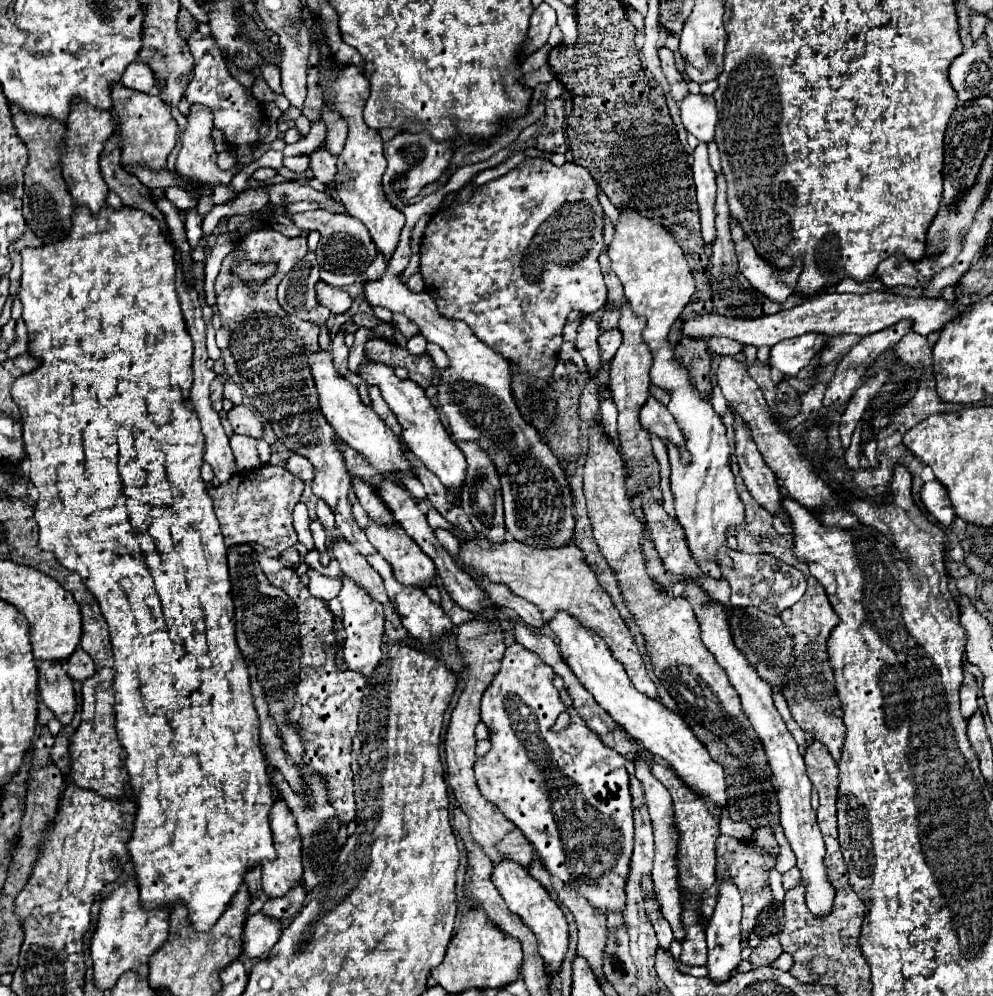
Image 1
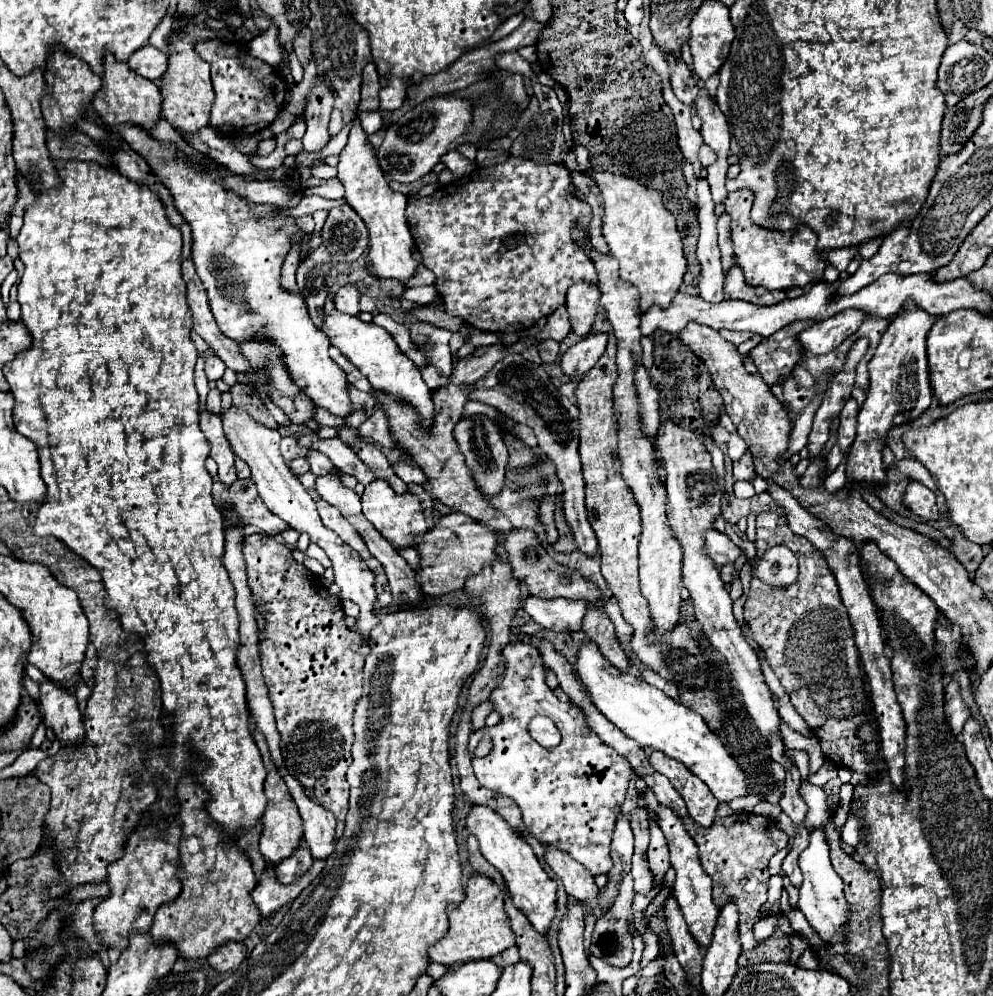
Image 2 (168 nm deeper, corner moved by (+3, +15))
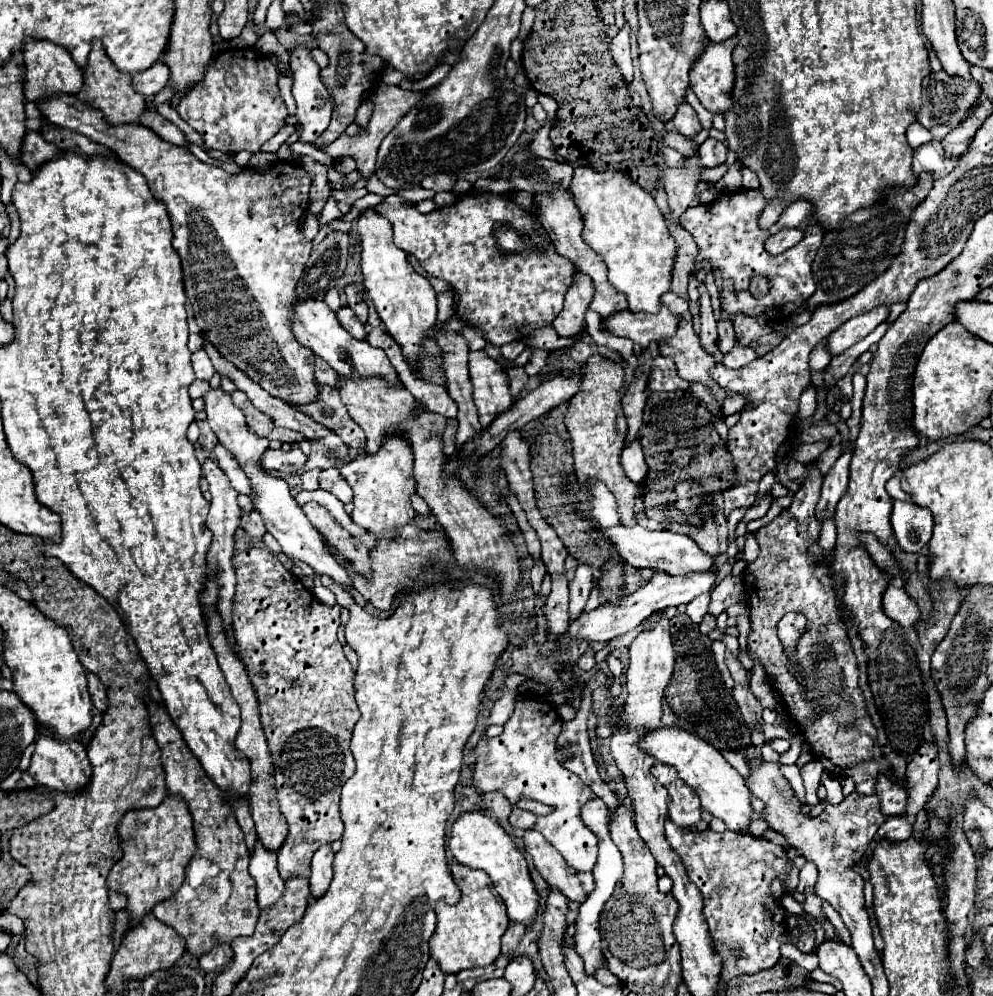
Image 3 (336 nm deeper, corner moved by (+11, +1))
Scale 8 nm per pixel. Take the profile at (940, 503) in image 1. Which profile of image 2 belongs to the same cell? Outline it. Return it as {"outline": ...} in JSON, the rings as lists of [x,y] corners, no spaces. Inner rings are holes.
{"outline":[[[911,481],[905,489],[903,495],[903,505],[915,513],[917,517],[925,519],[925,521],[937,521],[939,519],[939,509],[937,509],[937,501],[935,501],[935,493],[931,489],[927,489],[925,485]]]}

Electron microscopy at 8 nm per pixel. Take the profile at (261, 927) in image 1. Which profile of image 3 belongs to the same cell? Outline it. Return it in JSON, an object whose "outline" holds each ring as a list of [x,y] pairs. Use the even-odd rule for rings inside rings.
{"outline":[[[259,841],[253,847],[249,873],[257,881],[257,905],[267,909],[285,893],[285,883],[277,873],[277,855],[269,853]]]}

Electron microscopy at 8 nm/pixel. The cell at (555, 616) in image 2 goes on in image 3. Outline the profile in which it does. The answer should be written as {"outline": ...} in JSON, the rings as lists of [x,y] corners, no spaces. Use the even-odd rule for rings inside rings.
{"outline":[[[711,569],[705,571],[705,573],[693,573],[693,575],[685,575],[685,577],[671,577],[671,575],[665,575],[665,573],[659,571],[657,575],[653,575],[653,579],[647,585],[643,585],[635,593],[627,595],[621,605],[613,607],[613,605],[603,603],[599,609],[595,609],[591,613],[583,613],[581,617],[569,621],[569,627],[567,627],[565,635],[559,635],[557,643],[561,647],[577,645],[583,639],[587,639],[587,641],[605,641],[607,643],[613,637],[619,637],[619,635],[625,635],[625,633],[637,629],[653,611],[665,609],[665,607],[671,607],[671,605],[677,607],[677,605],[689,603],[697,595],[711,591],[715,587],[715,583],[717,583],[717,575]]]}

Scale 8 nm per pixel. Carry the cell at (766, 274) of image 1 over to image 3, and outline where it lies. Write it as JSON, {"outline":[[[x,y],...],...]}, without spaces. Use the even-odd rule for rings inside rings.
{"outline":[[[739,189],[739,191],[725,191],[721,197],[711,205],[697,205],[689,207],[679,223],[693,235],[695,243],[699,245],[697,263],[703,259],[711,261],[713,269],[723,271],[723,291],[721,291],[721,303],[723,309],[729,313],[743,311],[747,315],[759,315],[767,313],[775,317],[775,321],[785,321],[805,299],[809,299],[815,291],[813,275],[811,275],[811,263],[815,259],[817,249],[821,247],[823,229],[813,223],[811,205],[807,201],[795,201],[791,203],[777,225],[773,225],[767,231],[761,231],[757,227],[757,217],[765,207],[765,199],[759,189]],[[811,223],[811,227],[809,227]],[[797,227],[805,231],[803,241],[799,241],[795,247],[787,249],[781,255],[771,255],[765,251],[765,241],[781,229]],[[753,277],[765,277],[769,281],[769,293],[763,299],[753,299],[749,293],[749,281]],[[775,309],[775,315],[773,315]]]}

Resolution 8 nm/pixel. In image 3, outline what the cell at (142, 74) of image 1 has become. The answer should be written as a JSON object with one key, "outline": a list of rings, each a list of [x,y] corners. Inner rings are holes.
{"outline":[[[153,63],[153,67],[135,73],[131,83],[133,83],[133,89],[137,93],[141,93],[145,97],[151,97],[167,85],[167,79],[169,79],[167,65],[165,63]]]}

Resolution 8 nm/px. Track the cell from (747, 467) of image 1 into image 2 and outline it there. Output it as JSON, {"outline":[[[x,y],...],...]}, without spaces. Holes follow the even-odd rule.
{"outline":[[[769,485],[769,495],[777,501],[777,505],[785,511],[785,517],[789,521],[789,529],[801,537],[805,537],[807,541],[811,541],[827,559],[829,569],[833,571],[837,583],[839,583],[839,591],[841,591],[841,599],[849,611],[851,617],[851,625],[853,625],[853,633],[855,633],[855,643],[859,647],[859,655],[861,655],[861,663],[865,669],[865,675],[869,679],[869,697],[871,697],[871,705],[873,705],[873,713],[877,717],[879,723],[879,737],[881,737],[881,755],[883,761],[887,763],[887,773],[891,783],[901,789],[903,787],[903,771],[905,771],[905,719],[899,707],[899,701],[895,697],[895,689],[893,689],[893,671],[891,671],[891,661],[885,657],[885,641],[881,635],[881,623],[877,617],[877,609],[875,603],[867,591],[863,573],[861,573],[861,557],[859,551],[855,547],[853,541],[837,537],[831,533],[831,529],[819,521],[817,517],[809,515],[795,497],[789,497],[789,493],[785,493],[785,489],[777,489],[777,485]]]}

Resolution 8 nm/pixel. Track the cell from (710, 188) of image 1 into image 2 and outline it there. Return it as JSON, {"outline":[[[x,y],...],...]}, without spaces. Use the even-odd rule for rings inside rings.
{"outline":[[[705,179],[697,181],[697,219],[701,225],[701,235],[697,243],[697,261],[701,265],[699,273],[699,293],[709,303],[723,301],[723,281],[725,275],[721,271],[721,253],[717,247],[717,217],[713,213],[713,199],[709,193],[709,185]]]}

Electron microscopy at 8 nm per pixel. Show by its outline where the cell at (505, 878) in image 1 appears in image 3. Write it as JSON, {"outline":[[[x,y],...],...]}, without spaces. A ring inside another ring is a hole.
{"outline":[[[481,811],[461,813],[451,827],[449,851],[461,865],[467,865],[471,869],[481,869],[491,877],[495,891],[499,893],[499,897],[507,907],[509,921],[521,923],[527,929],[533,925],[539,909],[539,895],[537,895],[535,883],[531,881],[523,853],[517,849],[513,839],[495,819],[491,819]]]}

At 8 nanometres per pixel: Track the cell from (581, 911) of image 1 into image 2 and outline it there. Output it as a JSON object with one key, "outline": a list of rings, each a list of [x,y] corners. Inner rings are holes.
{"outline":[[[547,845],[545,847],[545,863],[563,881],[569,897],[577,899],[583,905],[597,903],[599,889],[593,881],[593,875],[581,863],[577,863],[573,857],[569,857],[569,853],[565,853],[553,845]]]}

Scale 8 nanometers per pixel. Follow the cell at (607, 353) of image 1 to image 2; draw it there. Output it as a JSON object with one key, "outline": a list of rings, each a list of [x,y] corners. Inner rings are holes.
{"outline":[[[605,333],[587,335],[587,339],[579,341],[575,347],[569,347],[561,357],[561,369],[569,377],[583,377],[593,369],[599,361],[607,345]]]}

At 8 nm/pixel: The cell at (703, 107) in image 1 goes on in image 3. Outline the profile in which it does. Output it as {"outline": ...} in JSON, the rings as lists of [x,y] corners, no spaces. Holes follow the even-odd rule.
{"outline":[[[707,139],[699,145],[699,165],[701,167],[717,167],[727,159],[727,147],[717,139]]]}

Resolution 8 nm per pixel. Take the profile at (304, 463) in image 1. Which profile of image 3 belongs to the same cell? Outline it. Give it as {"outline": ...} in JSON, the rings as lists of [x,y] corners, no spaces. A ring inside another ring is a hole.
{"outline":[[[335,467],[321,471],[321,489],[333,493],[341,503],[351,501],[351,497],[353,497],[353,489],[345,483],[345,479],[341,477],[341,473]]]}

